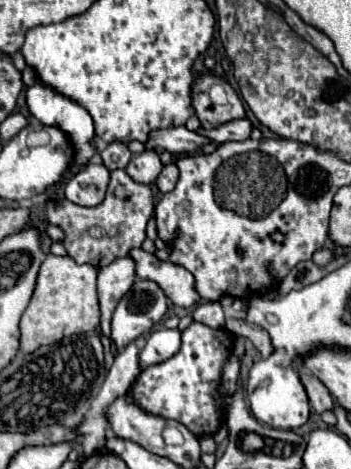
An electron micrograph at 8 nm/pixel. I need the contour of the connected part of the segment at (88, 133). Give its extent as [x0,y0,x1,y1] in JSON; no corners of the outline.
[27,83,95,203]

